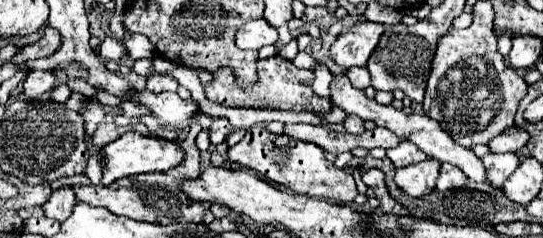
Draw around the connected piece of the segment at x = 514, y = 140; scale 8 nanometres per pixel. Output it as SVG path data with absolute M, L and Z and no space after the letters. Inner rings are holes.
M517 126L501 132L491 142L491 152L519 152L523 146L527 146L527 130L521 130Z

